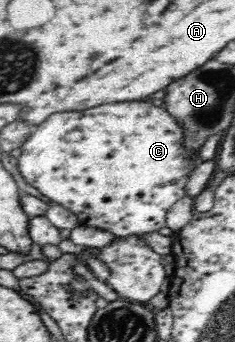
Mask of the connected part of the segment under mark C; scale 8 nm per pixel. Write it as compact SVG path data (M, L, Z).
M149 100L128 101L121 103L102 104L94 108L83 109L82 111L66 111L53 113L44 122L35 127L32 136L22 144L22 154L18 157L19 170L32 186L38 188L44 196L54 202L66 207L74 213L79 225L91 226L106 230L119 237L137 236L145 232L158 231L166 226L166 214L168 209L186 196L185 188L193 168L193 162L185 156L185 148L182 148L181 138L183 137L179 124L169 112L161 106L154 106Z

